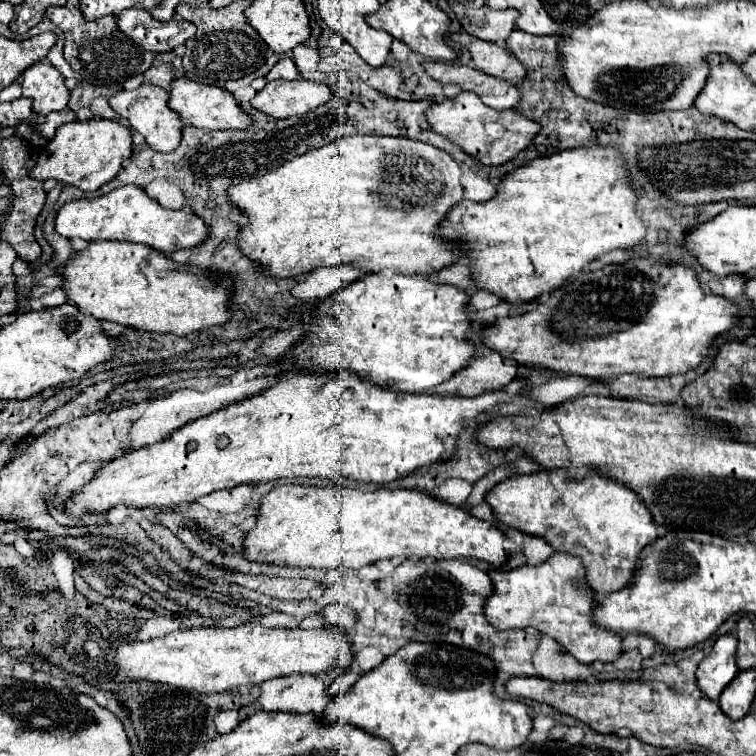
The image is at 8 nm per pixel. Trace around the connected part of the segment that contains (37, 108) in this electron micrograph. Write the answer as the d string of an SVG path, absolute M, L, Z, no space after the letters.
M38 62L22 74L22 96L34 100L32 108L38 116L48 116L68 106L70 92L64 86L64 76L52 64Z

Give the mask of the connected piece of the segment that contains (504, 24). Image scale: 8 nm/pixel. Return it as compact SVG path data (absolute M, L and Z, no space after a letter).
M482 8L476 12L462 12L460 22L464 30L480 40L488 42L504 42L510 32L516 28L516 18L518 10L508 8L508 10L492 10L492 8Z

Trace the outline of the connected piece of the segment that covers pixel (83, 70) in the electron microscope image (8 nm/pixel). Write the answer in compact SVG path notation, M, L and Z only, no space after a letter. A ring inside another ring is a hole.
M54 6L54 8L46 10L46 18L52 20L64 32L64 38L66 38L64 58L68 60L72 70L78 72L90 84L98 84L98 86L122 84L130 76L142 74L142 72L146 72L146 68L152 66L154 54L142 52L142 58L138 58L138 54L136 54L138 46L120 32L114 16L104 16L100 20L88 22L88 20L84 20L80 8ZM138 60L144 60L144 62L138 62ZM138 64L142 64L144 68L138 68Z

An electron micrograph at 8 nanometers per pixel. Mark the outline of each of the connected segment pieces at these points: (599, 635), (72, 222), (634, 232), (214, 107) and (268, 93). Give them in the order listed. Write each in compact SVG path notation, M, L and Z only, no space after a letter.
M554 552L544 564L540 566L520 566L514 570L492 570L488 576L494 582L494 594L486 600L486 618L496 628L528 628L534 626L542 634L550 634L554 640L558 640L578 662L592 664L596 660L600 662L614 662L622 654L622 636L616 632L610 632L606 628L600 628L594 624L594 592L586 584L586 568L582 568L582 560L578 556L570 556L566 552Z
M128 184L94 200L80 198L64 204L56 216L56 232L66 238L82 238L88 242L126 240L152 246L164 254L172 254L182 248L194 248L202 244L202 240L206 240L208 228L206 220L194 216L194 212L164 208L142 188Z
M578 146L562 150L550 158L536 158L530 164L506 174L498 194L488 202L462 200L446 216L440 234L448 240L462 240L464 254L472 258L472 278L476 288L498 294L508 302L530 302L546 292L554 292L572 274L578 274L600 254L638 246L648 228L636 216L640 192L628 180L628 166L618 148Z
M176 78L172 82L170 90L170 108L174 108L184 124L196 126L196 128L206 128L206 130L246 130L252 124L252 118L228 90L216 88L216 86L206 86L200 82L192 82L190 78Z
M274 80L268 82L252 100L250 106L274 116L290 118L302 116L332 98L332 90L326 84L312 80Z

